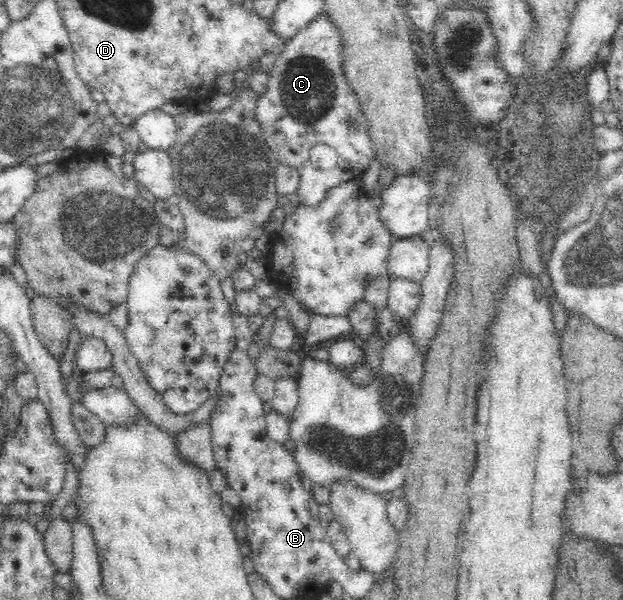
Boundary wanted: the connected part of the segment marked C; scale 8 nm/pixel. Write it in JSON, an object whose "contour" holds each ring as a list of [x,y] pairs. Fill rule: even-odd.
{"contour":[[[317,16],[293,38],[284,45],[284,49],[276,55],[275,64],[268,73],[267,85],[255,101],[254,116],[261,128],[265,142],[280,164],[293,167],[298,173],[298,189],[301,205],[316,208],[332,191],[347,180],[359,179],[374,158],[373,146],[367,134],[365,116],[361,113],[361,106],[357,103],[357,96],[347,85],[341,69],[342,38],[337,35],[337,28],[329,23],[327,16]],[[325,143],[333,147],[337,155],[334,167],[323,171],[309,163],[309,151],[317,145]]]}

